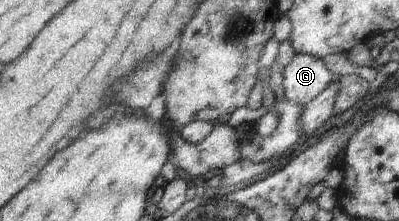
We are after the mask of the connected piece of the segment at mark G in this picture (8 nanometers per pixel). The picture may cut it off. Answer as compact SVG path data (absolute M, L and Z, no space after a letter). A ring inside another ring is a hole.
M296 53L283 69L286 98L307 105L336 78L321 57L309 53Z

